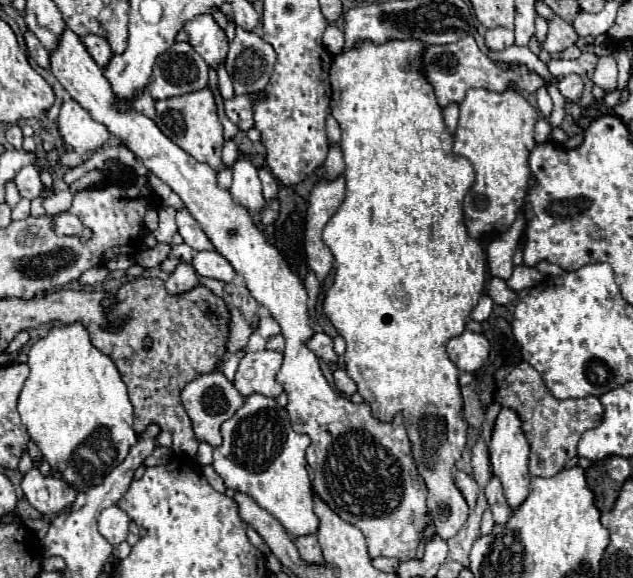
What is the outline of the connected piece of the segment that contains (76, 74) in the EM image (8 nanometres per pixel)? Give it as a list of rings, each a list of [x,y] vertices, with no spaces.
[[[68,27],[64,29],[56,51],[50,53],[50,69],[70,97],[78,101],[92,119],[104,123],[112,135],[120,137],[130,151],[184,201],[216,251],[244,277],[250,295],[278,321],[282,337],[286,339],[278,381],[288,393],[286,409],[292,429],[296,433],[306,433],[312,439],[306,449],[306,461],[314,471],[316,493],[332,511],[364,533],[370,557],[394,557],[398,561],[414,559],[422,531],[432,519],[432,513],[426,507],[428,487],[416,471],[404,419],[396,413],[390,423],[382,423],[372,417],[368,403],[356,405],[328,385],[320,371],[318,357],[306,345],[316,331],[310,323],[308,297],[300,277],[288,267],[278,249],[268,243],[266,233],[256,227],[250,213],[236,205],[226,189],[218,187],[216,171],[210,165],[196,161],[174,145],[146,115],[132,109],[126,113],[116,111],[110,83],[104,79],[102,69],[90,57],[80,37]]]

